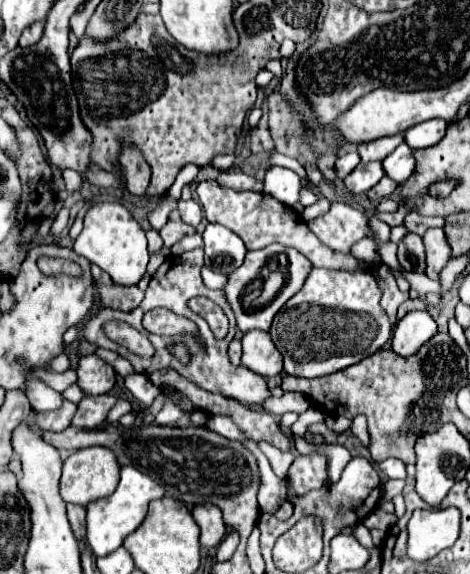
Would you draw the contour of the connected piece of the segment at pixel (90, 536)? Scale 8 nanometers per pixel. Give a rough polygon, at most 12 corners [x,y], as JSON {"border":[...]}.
{"border":[[121,469],[113,495],[87,509],[87,541],[113,553],[165,489],[149,475]]}

